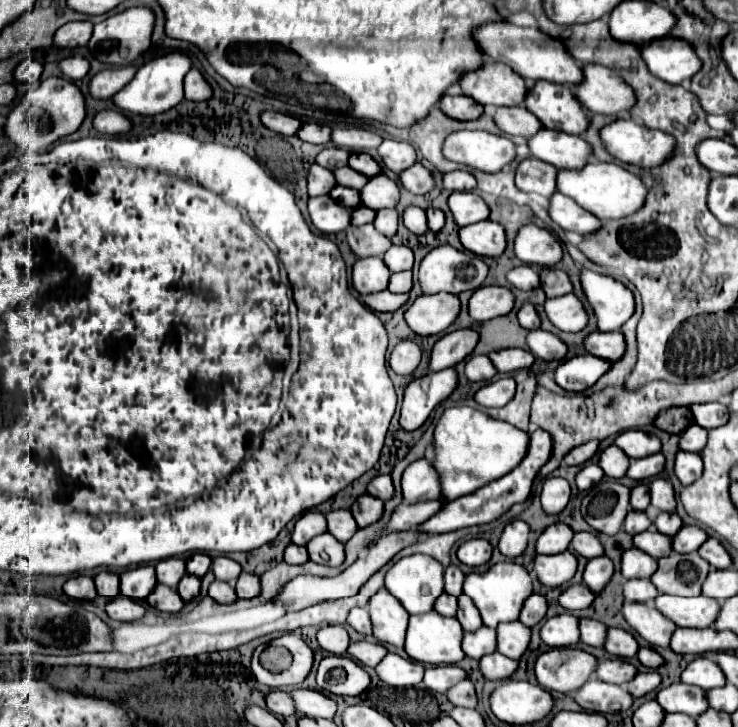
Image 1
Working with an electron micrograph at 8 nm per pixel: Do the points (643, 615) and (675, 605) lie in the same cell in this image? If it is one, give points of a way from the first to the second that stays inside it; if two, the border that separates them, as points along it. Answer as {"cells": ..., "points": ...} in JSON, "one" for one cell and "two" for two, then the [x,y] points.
{"cells":"two","points":[[653,605],[659,610],[659,613],[665,614],[666,618],[672,620],[672,622],[674,622],[674,624],[676,624],[677,627]]}

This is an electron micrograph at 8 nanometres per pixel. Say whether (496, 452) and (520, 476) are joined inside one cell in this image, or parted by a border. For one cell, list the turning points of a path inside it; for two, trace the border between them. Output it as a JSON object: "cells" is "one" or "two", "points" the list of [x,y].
{"cells":"two","points":[[489,484],[514,470],[526,457],[529,446]]}

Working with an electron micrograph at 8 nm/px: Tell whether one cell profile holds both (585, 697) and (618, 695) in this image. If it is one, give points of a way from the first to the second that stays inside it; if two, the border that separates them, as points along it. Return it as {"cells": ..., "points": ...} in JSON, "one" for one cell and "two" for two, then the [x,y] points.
{"cells":"one","points":[[599,690]]}

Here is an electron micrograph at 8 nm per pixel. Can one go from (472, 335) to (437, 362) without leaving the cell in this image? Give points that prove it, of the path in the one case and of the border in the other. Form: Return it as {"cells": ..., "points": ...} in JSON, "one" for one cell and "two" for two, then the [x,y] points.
{"cells":"one","points":[[449,359]]}

